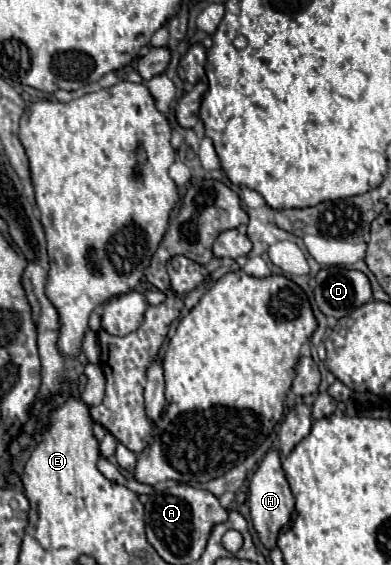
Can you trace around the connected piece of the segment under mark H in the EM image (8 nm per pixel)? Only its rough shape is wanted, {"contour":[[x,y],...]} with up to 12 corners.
{"contour":[[268,451],[250,479],[248,503],[262,545],[272,549],[294,497]]}

